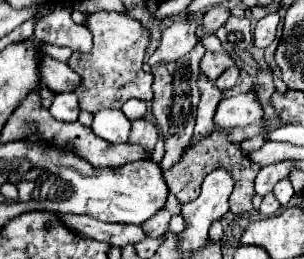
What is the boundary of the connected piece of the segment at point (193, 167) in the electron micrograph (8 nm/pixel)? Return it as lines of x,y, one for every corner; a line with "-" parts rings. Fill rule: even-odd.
214,126
214,130
210,132
210,136
206,136
200,144
194,144
190,146
182,160
170,168
170,170
164,170
164,178
166,178
166,184
170,188
170,192
180,200
180,202
192,202
198,198
200,194
200,184
204,180
204,176
210,174
210,170
214,168
226,168
226,172
230,172
232,180
234,180
234,190
230,194
230,212
234,214
244,214
244,212
250,212
252,210
252,198
254,198
254,178
256,174
260,172
260,166
254,164
240,148
240,144
230,144
230,140
226,140
226,128
222,126

